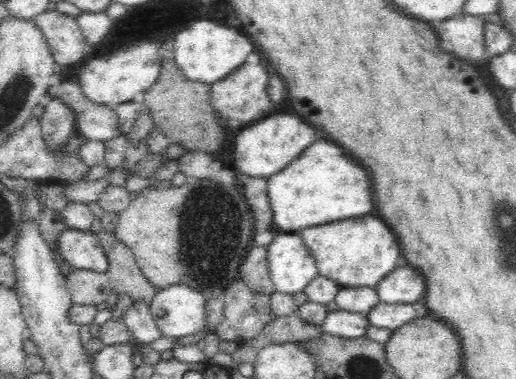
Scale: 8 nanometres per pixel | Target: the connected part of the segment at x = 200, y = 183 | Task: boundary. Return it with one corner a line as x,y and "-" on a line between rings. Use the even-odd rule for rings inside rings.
186,177
181,187
170,186
135,194
129,207
118,213
117,227
113,232
117,241
133,252
141,273
156,289
181,284
209,295
211,290
223,292
239,275
239,265
251,247
256,228
243,193
235,185
221,185
209,178

